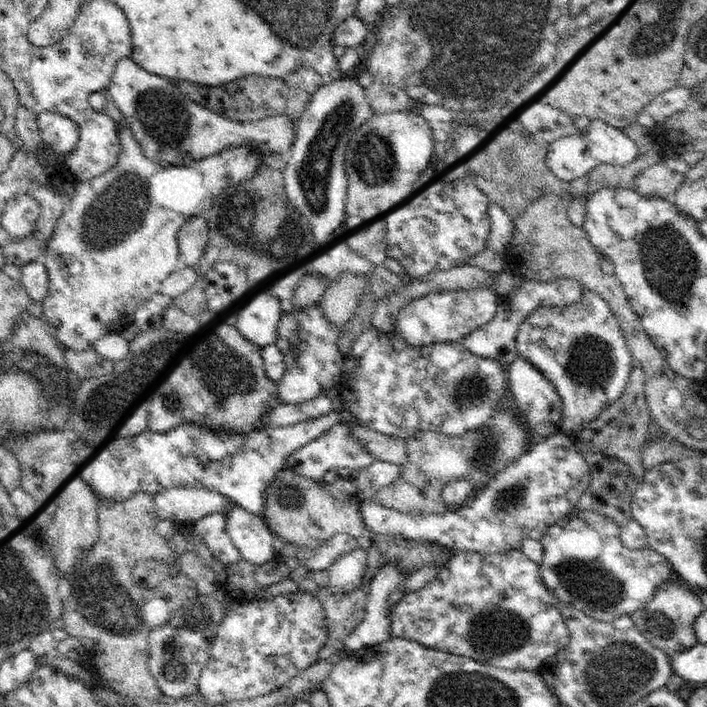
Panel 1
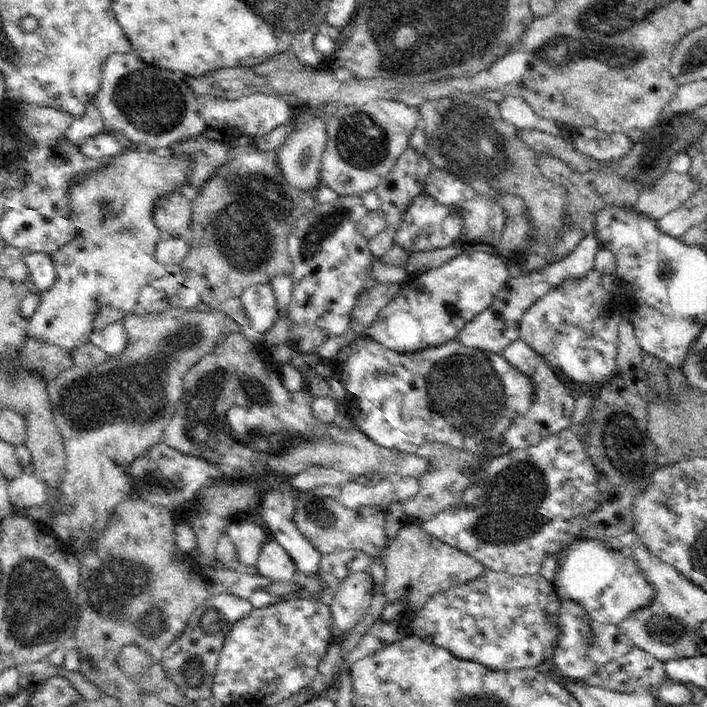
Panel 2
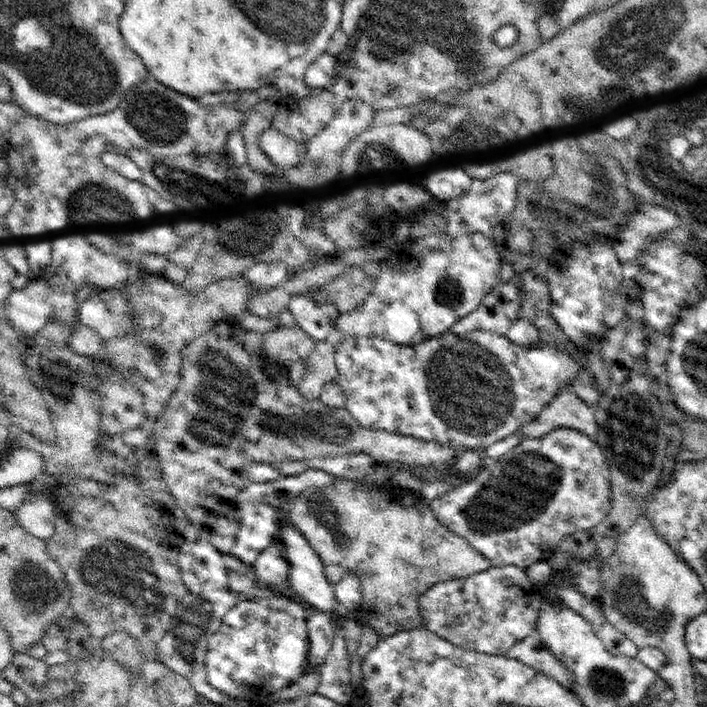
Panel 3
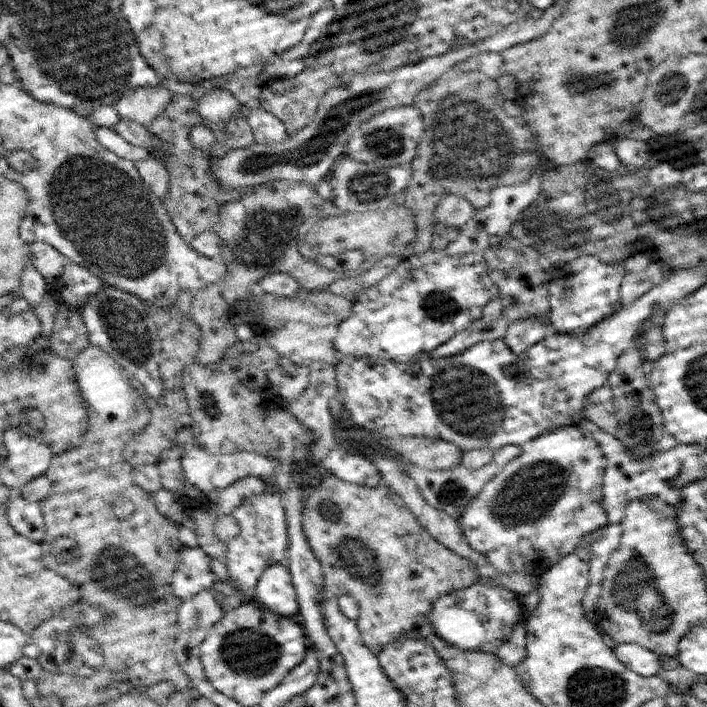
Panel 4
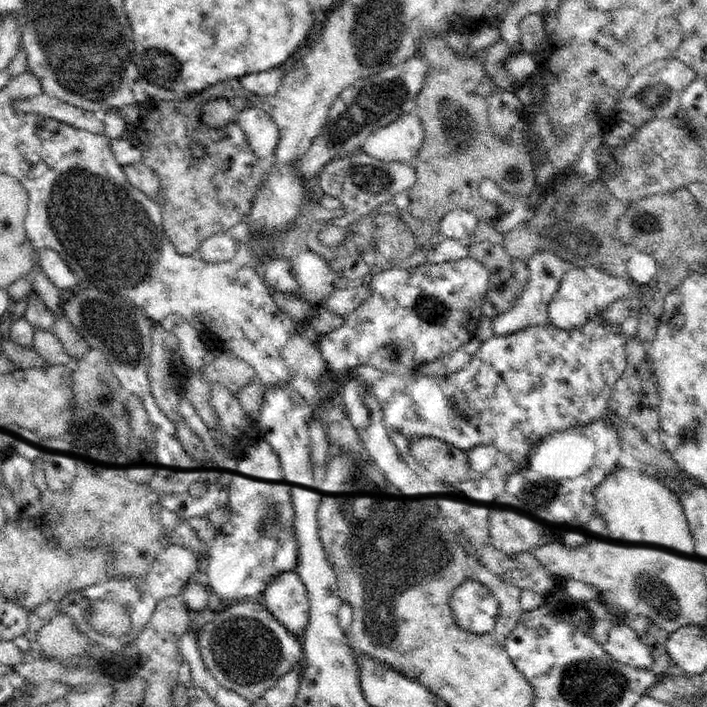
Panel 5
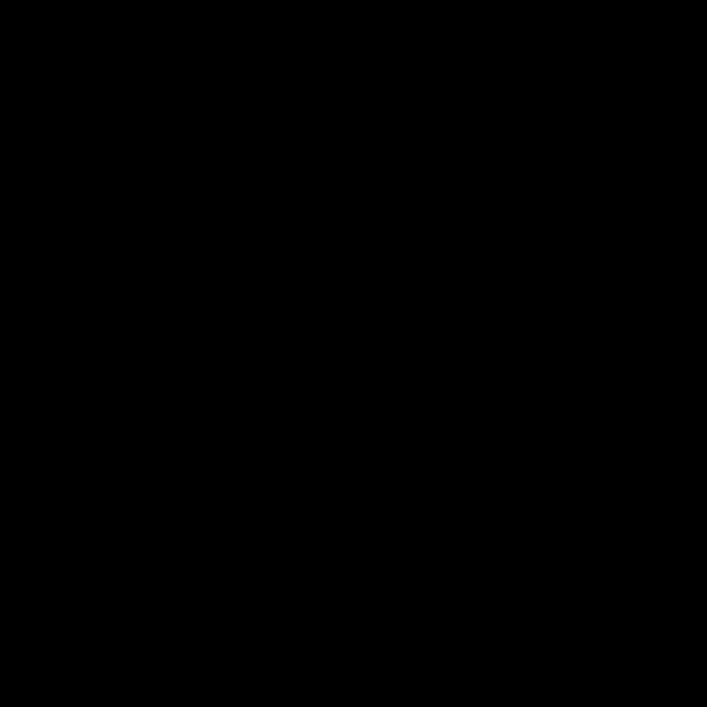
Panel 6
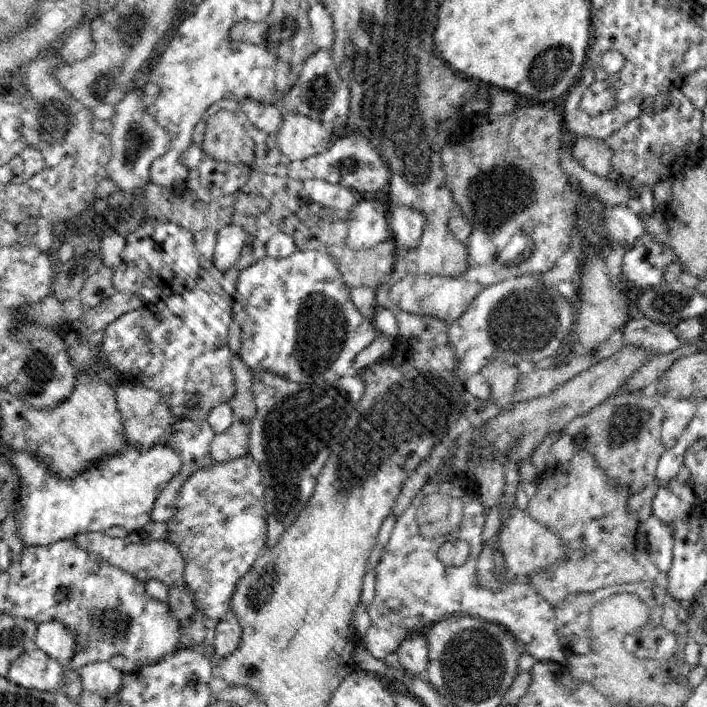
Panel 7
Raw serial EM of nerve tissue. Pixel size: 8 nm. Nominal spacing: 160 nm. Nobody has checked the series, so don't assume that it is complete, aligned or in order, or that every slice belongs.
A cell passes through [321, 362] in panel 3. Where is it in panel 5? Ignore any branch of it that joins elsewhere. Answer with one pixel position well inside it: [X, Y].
[332, 687]

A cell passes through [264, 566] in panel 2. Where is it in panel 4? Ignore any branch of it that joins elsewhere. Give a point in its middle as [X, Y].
[275, 590]

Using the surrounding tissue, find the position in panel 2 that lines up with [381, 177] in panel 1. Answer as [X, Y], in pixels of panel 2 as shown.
[365, 163]

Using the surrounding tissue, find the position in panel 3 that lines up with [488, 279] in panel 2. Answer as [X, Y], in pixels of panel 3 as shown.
[492, 265]

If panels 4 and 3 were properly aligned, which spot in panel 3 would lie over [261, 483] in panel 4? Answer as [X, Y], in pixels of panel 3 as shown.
[259, 475]

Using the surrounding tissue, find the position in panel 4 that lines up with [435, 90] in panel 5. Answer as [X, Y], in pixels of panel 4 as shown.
[436, 86]

